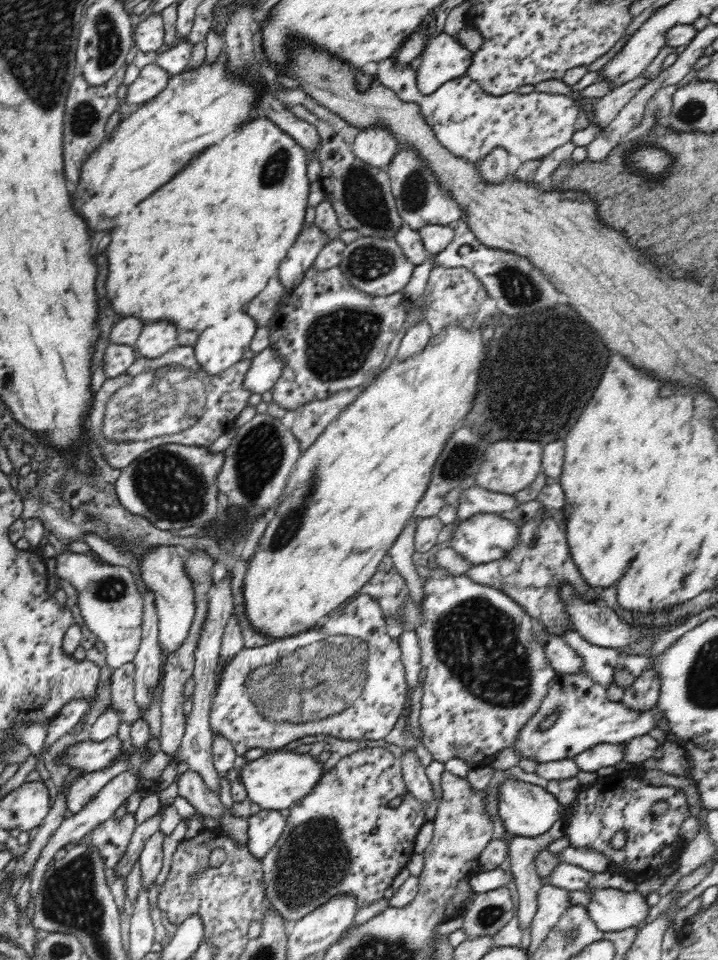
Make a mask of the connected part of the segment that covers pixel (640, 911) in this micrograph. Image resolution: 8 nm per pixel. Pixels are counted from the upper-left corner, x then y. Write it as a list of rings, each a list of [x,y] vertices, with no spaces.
[[[589,888],[582,890],[589,896],[586,904],[590,920],[601,931],[615,931],[636,927],[648,913],[645,897],[636,891],[622,893],[612,888]]]

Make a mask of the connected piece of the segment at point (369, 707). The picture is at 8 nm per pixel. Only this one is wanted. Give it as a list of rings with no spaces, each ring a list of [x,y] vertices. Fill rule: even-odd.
[[[362,593],[342,610],[329,613],[325,623],[302,634],[272,641],[258,648],[242,649],[224,668],[212,698],[212,732],[220,732],[242,756],[253,748],[274,752],[306,736],[329,735],[340,740],[381,740],[399,718],[406,698],[404,667],[398,640],[386,633],[378,599]]]

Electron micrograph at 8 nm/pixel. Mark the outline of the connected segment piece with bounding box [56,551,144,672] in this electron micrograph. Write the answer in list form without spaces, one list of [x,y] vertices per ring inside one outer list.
[[[92,551],[63,552],[56,557],[56,574],[74,588],[77,609],[86,628],[104,644],[103,653],[109,670],[113,672],[127,662],[132,663],[141,643],[144,599],[130,569],[106,563]]]

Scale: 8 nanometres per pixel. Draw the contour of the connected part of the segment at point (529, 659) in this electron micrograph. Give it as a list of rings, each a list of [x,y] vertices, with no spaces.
[[[437,566],[430,569],[428,578],[421,582],[421,596],[423,597],[418,607],[418,624],[416,624],[413,631],[418,640],[420,666],[422,672],[424,672],[422,697],[420,700],[420,727],[424,732],[422,743],[434,757],[434,761],[445,763],[452,758],[458,758],[473,766],[485,758],[497,755],[498,752],[512,746],[512,742],[518,740],[520,728],[526,726],[528,718],[532,718],[532,714],[536,714],[541,698],[545,697],[547,686],[554,681],[556,672],[547,661],[543,650],[539,647],[541,644],[537,642],[537,638],[533,634],[533,619],[524,608],[514,602],[507,594],[504,594],[503,591],[474,582],[467,574],[454,575],[448,569]]]

